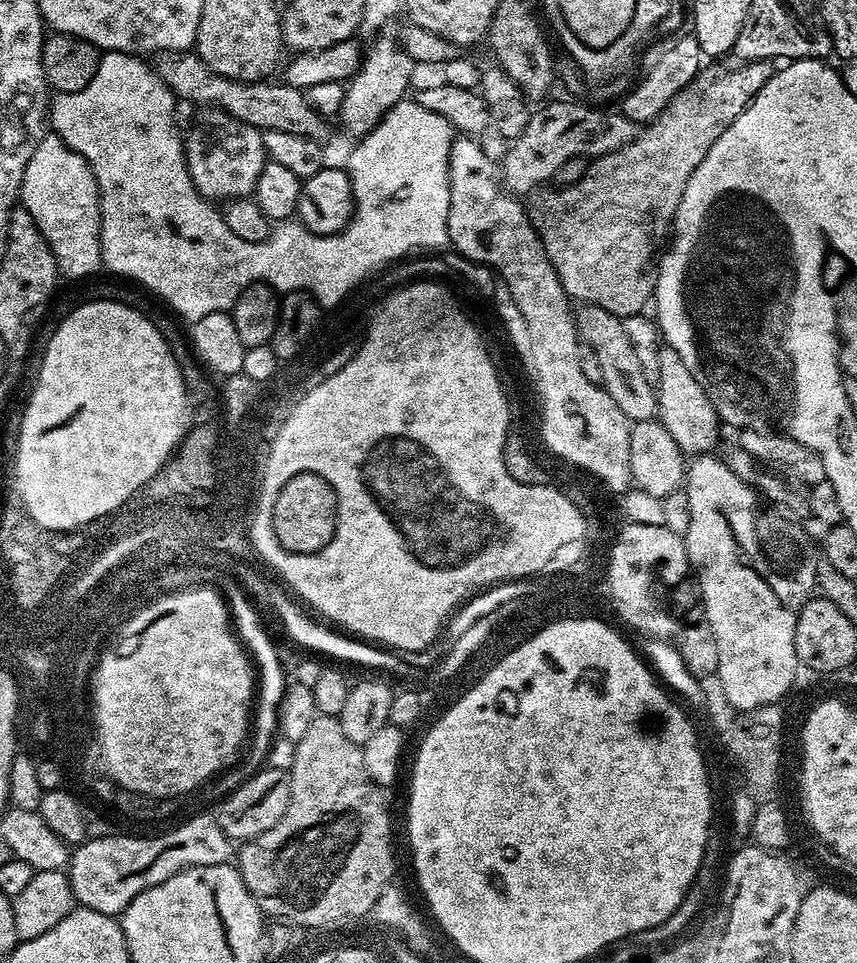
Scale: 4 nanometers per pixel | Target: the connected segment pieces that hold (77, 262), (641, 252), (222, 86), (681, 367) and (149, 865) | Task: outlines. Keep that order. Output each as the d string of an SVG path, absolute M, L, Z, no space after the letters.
M41 135L34 154L30 154L30 162L26 162L18 200L30 218L34 218L42 238L46 238L61 277L80 280L101 271L100 191L82 154L70 150L58 135Z
M750 60L740 62L735 65L737 68L708 68L705 67L700 75L696 77L692 83L685 86L674 99L666 106L666 110L662 110L662 114L651 121L638 135L632 139L626 146L622 146L618 150L614 150L605 156L595 157L589 163L587 172L577 184L569 184L567 186L557 187L557 192L544 192L548 190L540 190L531 197L532 208L530 204L530 219L532 225L536 228L536 233L540 235L542 246L546 250L546 254L550 258L550 262L554 266L554 270L558 274L558 278L564 287L564 293L573 301L580 300L581 305L593 304L602 310L606 310L611 316L626 317L634 316L645 311L644 308L649 307L650 301L653 299L656 290L656 273L658 271L656 247L664 240L664 235L669 235L670 229L673 227L676 219L676 211L678 210L678 202L682 202L682 194L686 190L686 182L690 182L690 178L694 174L694 170L698 170L702 166L702 158L706 158L706 154L710 154L710 146L714 146L714 142L718 142L718 138L722 138L722 134L734 122L734 118L738 118L738 114L742 114L742 110L746 110L746 106L758 94L758 90L762 90L762 86L766 86L766 82L771 78L774 68L771 63L763 60Z
M172 54L161 60L164 61L158 65L158 71L164 79L164 85L181 101L189 100L192 104L200 104L198 106L226 111L230 116L244 120L264 132L286 130L290 134L302 134L318 141L325 139L324 135L328 132L324 125L327 124L325 117L314 111L312 103L301 89L283 82L268 84L272 82L231 80L210 70L206 62L188 54Z
M661 347L658 354L658 382L654 387L658 419L670 432L685 457L695 458L715 453L716 443L720 440L720 428L722 429L721 418L706 390L698 386L698 378L690 374L690 366L686 366L686 362L682 362L682 358L678 358L678 353L670 347Z
M215 815L192 816L185 824L164 832L161 836L111 836L105 834L94 836L84 841L71 853L66 869L68 881L76 895L76 903L79 907L98 910L107 916L119 917L125 908L138 898L138 894L145 892L150 886L158 886L166 882L174 874L178 874L187 868L198 866L214 866L223 864L229 859L228 855L234 852L233 841L222 830Z

